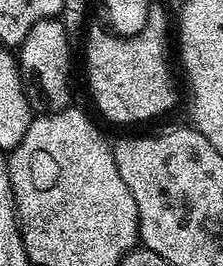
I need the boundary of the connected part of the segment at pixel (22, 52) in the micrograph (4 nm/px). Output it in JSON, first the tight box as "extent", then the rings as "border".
{"extent":[18,17,72,111],"border":[[[59,17],[38,20],[18,48],[20,73],[31,101],[41,111],[69,109],[72,98],[72,46]]]}

